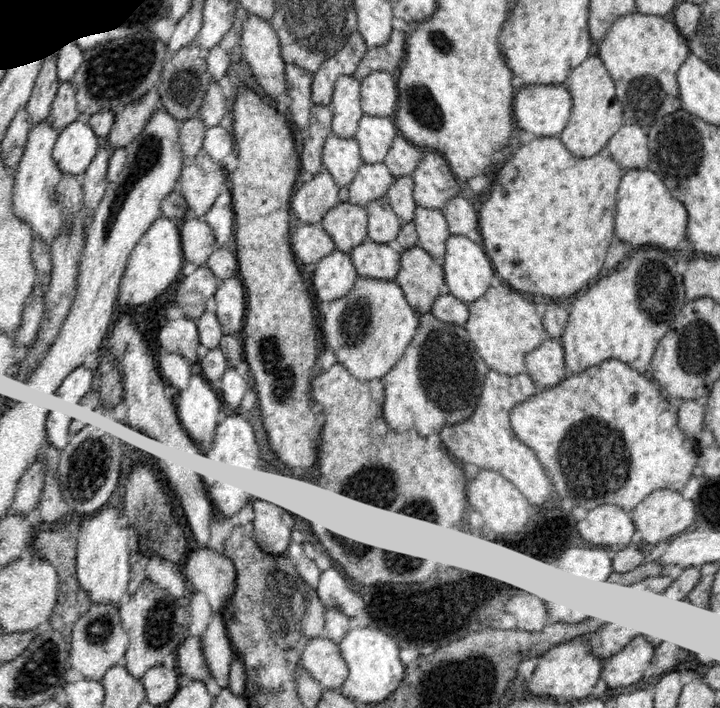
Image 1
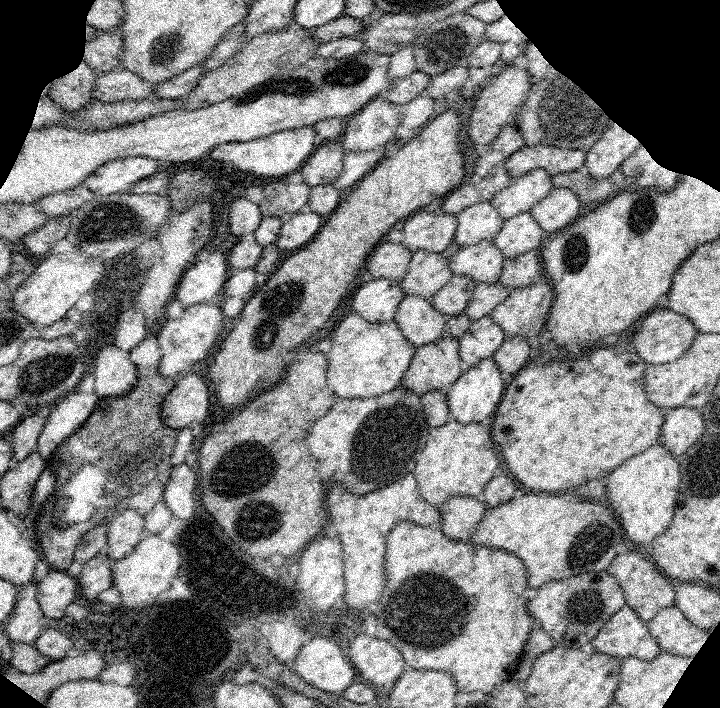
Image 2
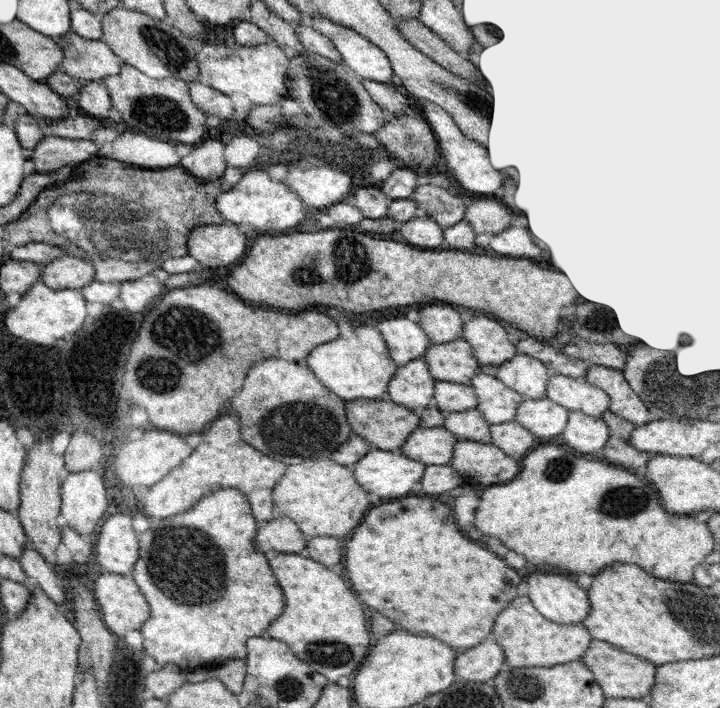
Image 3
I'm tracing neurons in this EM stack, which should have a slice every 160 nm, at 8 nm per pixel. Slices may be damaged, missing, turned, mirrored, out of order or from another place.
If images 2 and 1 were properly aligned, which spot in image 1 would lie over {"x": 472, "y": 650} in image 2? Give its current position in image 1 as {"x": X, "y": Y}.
{"x": 658, "y": 460}

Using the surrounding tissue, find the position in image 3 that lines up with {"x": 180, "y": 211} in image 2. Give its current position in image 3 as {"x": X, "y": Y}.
{"x": 369, "y": 124}

